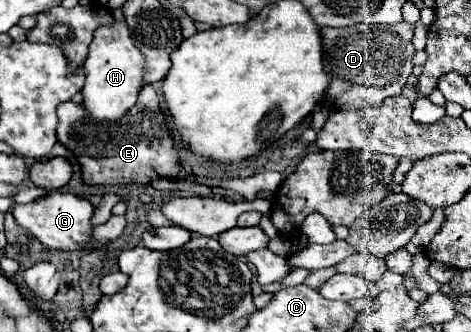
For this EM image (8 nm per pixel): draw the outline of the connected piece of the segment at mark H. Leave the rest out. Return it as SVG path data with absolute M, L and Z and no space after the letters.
M116 19L114 23L96 29L84 69L86 69L86 85L82 87L82 95L84 95L84 105L92 113L92 117L100 121L116 121L136 103L146 65L144 65L144 55L132 43L128 25L124 21Z

